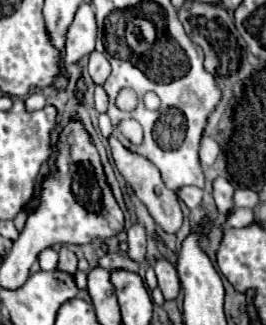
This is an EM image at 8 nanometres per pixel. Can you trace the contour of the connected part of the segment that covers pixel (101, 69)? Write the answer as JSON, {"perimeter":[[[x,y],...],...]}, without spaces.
{"perimeter":[[[93,51],[89,55],[89,75],[95,81],[95,85],[103,85],[109,73],[111,73],[111,65],[105,59],[105,55],[101,55],[99,51]]]}

